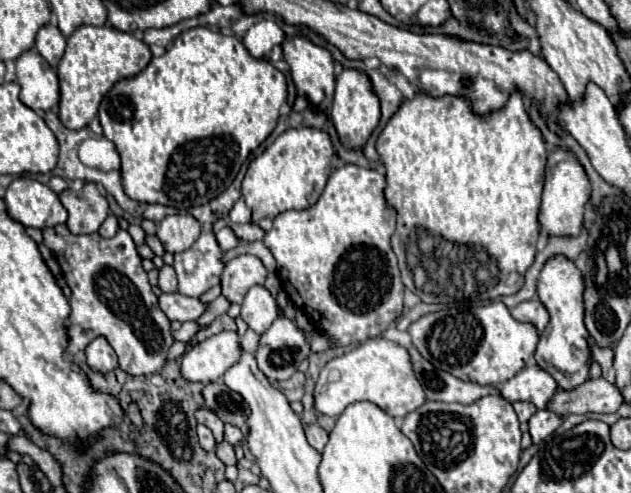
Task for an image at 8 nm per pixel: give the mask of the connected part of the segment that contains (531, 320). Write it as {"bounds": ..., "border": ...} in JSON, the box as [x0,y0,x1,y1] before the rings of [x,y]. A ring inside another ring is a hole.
{"bounds":[511,298,549,332],"border":[[[533,298],[531,302],[521,302],[519,306],[515,306],[511,310],[511,316],[519,322],[527,322],[527,324],[533,324],[537,328],[537,332],[543,332],[543,328],[547,326],[549,322],[549,314],[545,310],[545,306]]]}

